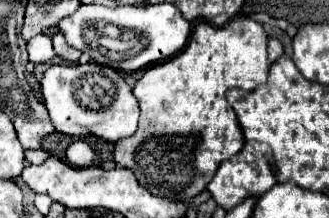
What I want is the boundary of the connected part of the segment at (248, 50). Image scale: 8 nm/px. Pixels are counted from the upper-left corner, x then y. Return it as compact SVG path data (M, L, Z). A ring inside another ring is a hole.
M233 17L223 27L211 27L205 21L199 23L187 43L187 49L165 63L149 67L133 87L133 95L137 97L141 107L139 129L135 135L115 143L115 163L131 169L137 181L157 197L165 197L169 201L189 201L197 197L201 191L207 189L217 167L225 159L239 153L245 143L239 121L225 99L227 89L239 87L243 91L253 91L265 85L269 67L267 33L257 21L249 17ZM151 137L157 137L165 145L165 151L145 151L145 141L149 141Z

